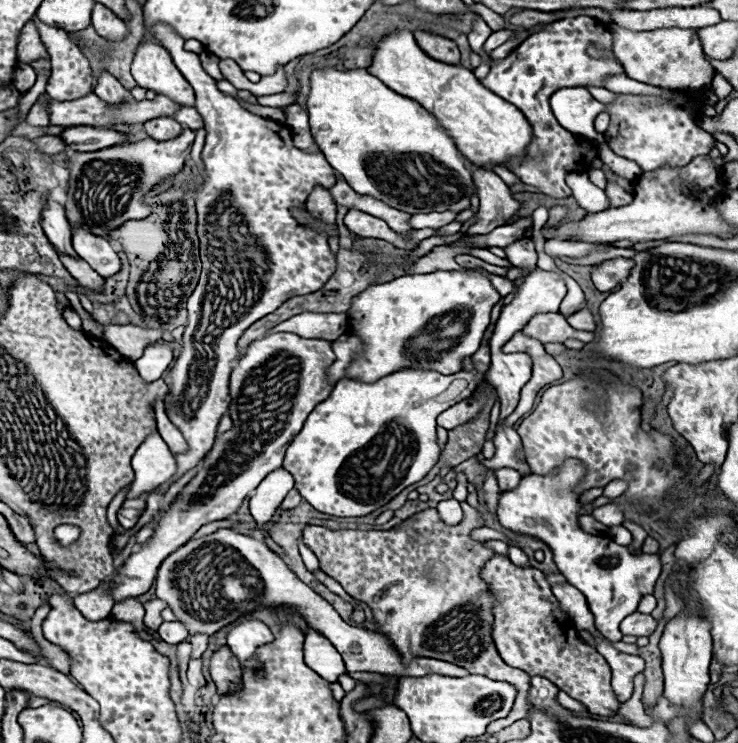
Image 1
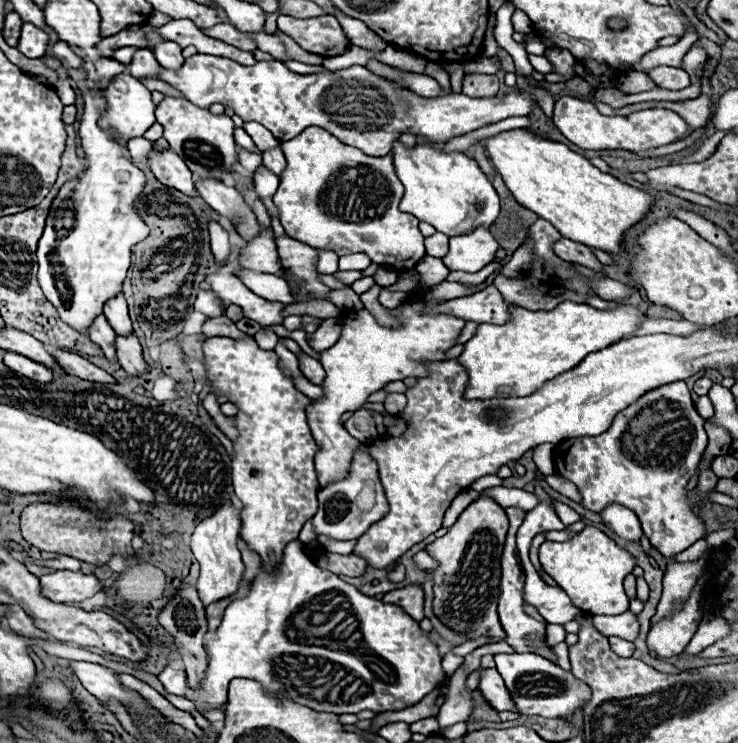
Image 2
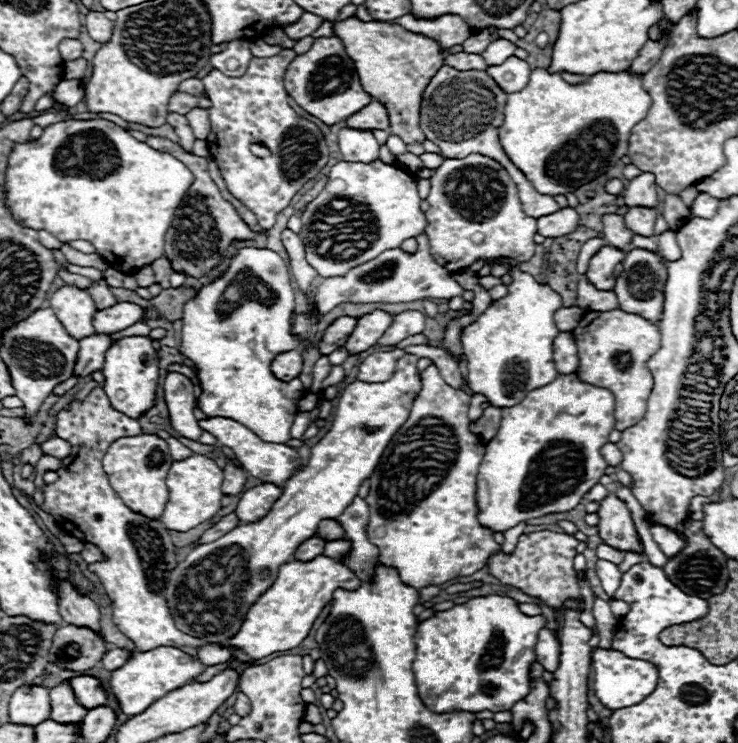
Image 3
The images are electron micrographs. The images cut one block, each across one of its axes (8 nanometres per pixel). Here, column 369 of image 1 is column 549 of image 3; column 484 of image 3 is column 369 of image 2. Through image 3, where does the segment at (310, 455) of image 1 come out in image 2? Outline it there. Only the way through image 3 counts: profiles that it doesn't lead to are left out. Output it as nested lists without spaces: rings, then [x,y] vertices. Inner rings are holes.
[[[360,442],[360,446],[352,452],[346,478],[330,482],[326,488],[318,490],[318,512],[312,516],[312,524],[318,536],[326,534],[336,540],[356,540],[386,514],[388,514],[388,500],[380,484],[378,464],[368,454],[368,444]]]

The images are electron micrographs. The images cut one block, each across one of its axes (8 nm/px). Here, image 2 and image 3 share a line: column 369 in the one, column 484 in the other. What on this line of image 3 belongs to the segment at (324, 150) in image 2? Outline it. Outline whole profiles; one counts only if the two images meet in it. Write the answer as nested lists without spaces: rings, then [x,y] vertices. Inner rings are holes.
[[[470,154],[466,158],[446,158],[430,178],[430,208],[426,212],[428,226],[424,234],[428,234],[430,254],[432,258],[450,272],[470,266],[478,258],[498,258],[506,256],[516,262],[528,262],[534,256],[534,234],[536,234],[536,218],[522,212],[522,204],[518,198],[518,188],[508,176],[508,172],[492,158],[482,154]]]

